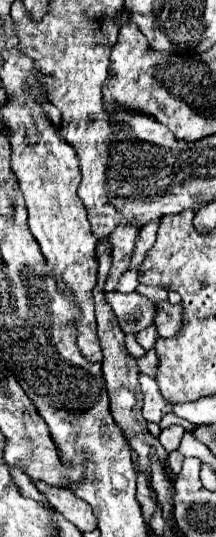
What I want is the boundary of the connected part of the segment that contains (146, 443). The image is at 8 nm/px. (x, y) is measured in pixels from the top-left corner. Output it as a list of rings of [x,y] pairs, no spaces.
[[[105,240],[97,242],[95,260],[99,264],[99,274],[97,274],[97,286],[93,288],[93,300],[95,300],[95,316],[97,316],[97,334],[99,334],[99,342],[101,342],[101,348],[103,348],[103,362],[101,362],[101,366],[103,366],[103,378],[107,382],[107,392],[109,392],[109,400],[111,400],[111,414],[113,414],[115,422],[119,424],[119,428],[123,430],[129,446],[139,454],[141,470],[149,472],[149,450],[157,448],[157,456],[159,456],[161,462],[167,462],[167,450],[163,450],[159,440],[149,434],[147,422],[141,416],[141,404],[143,404],[143,392],[141,392],[141,386],[139,386],[139,374],[141,372],[139,372],[137,360],[127,352],[125,342],[123,342],[125,340],[125,332],[121,330],[117,318],[113,316],[111,306],[105,300],[103,286],[105,286],[111,262],[113,262],[111,246]]]

